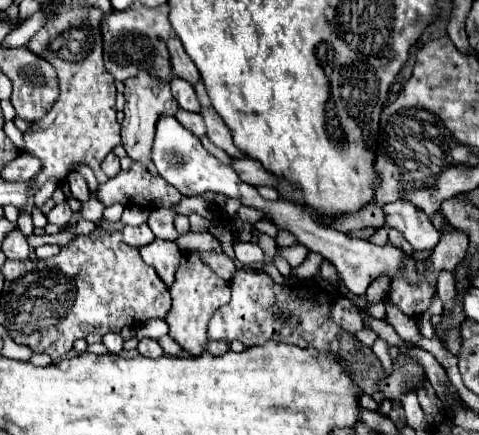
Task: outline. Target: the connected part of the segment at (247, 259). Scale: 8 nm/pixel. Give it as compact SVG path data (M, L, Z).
M234 242L234 254L236 258L244 264L244 266L250 266L250 264L262 264L264 262L264 252L260 250L258 244L246 244L246 242Z

